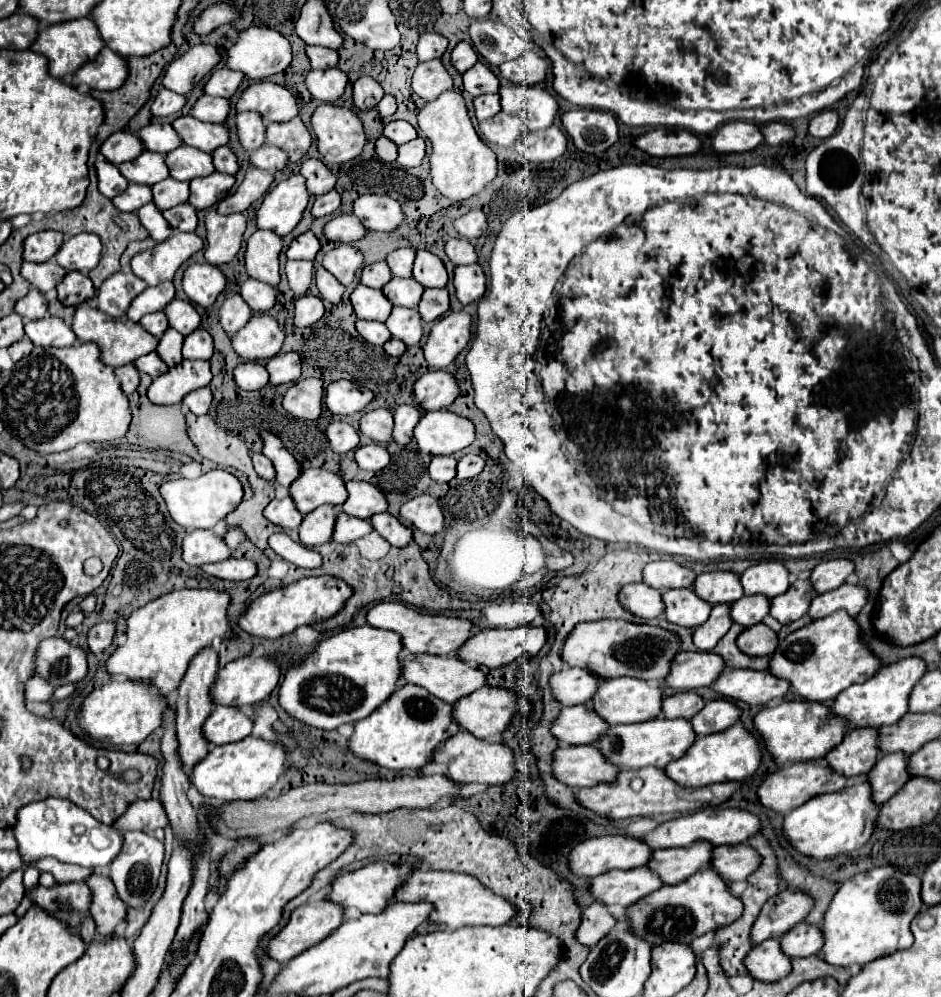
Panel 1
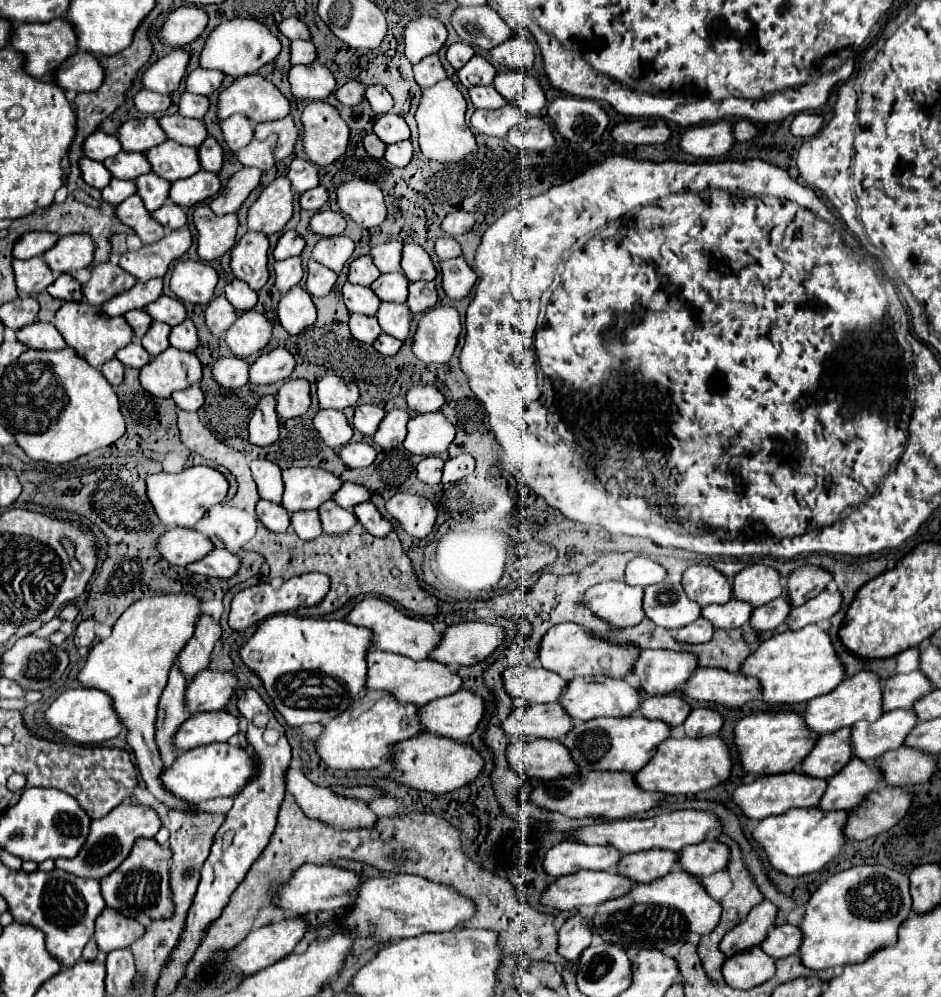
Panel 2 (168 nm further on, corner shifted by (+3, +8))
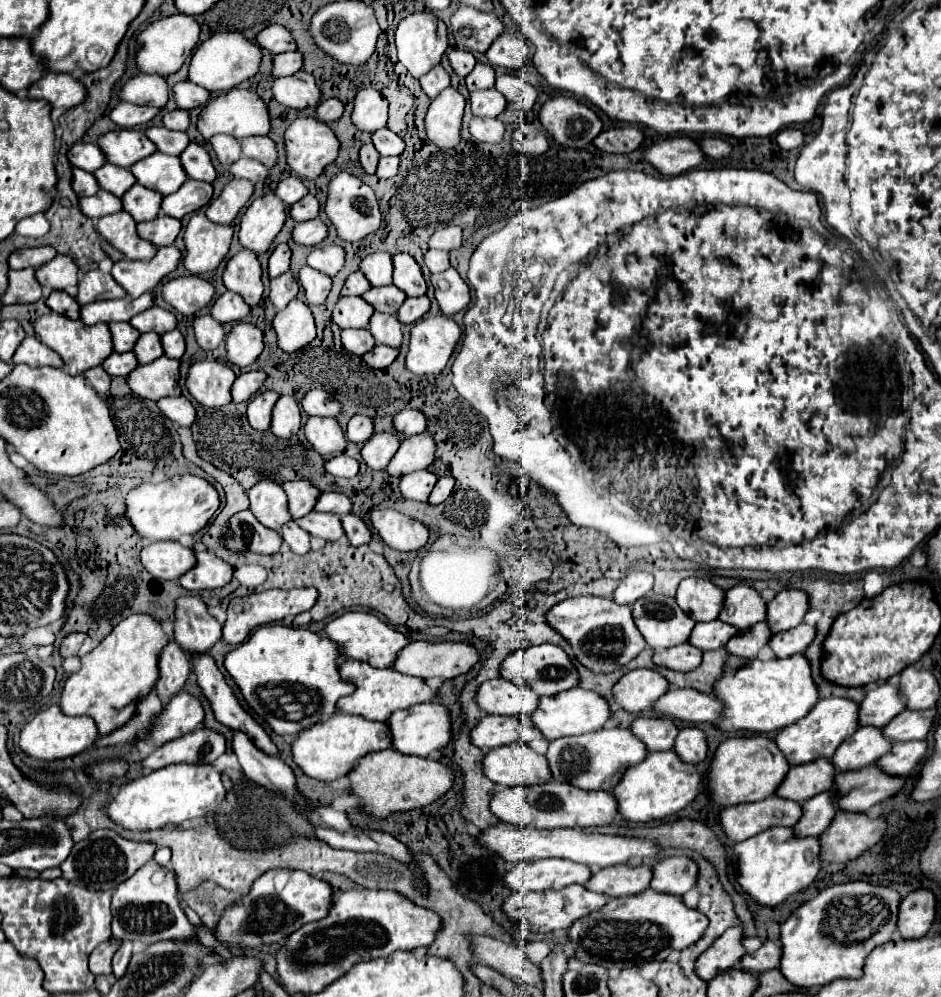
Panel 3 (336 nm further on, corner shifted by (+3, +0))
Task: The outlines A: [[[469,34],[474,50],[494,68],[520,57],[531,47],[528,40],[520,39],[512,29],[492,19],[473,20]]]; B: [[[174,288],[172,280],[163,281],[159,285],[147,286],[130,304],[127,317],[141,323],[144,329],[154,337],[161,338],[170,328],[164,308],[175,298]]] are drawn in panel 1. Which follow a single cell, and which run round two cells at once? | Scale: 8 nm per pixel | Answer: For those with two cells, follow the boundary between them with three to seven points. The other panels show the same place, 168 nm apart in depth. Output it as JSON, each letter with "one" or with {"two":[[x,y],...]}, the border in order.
{"A":"one","B":{"two":[[163,310],[148,312],[139,322]]}}

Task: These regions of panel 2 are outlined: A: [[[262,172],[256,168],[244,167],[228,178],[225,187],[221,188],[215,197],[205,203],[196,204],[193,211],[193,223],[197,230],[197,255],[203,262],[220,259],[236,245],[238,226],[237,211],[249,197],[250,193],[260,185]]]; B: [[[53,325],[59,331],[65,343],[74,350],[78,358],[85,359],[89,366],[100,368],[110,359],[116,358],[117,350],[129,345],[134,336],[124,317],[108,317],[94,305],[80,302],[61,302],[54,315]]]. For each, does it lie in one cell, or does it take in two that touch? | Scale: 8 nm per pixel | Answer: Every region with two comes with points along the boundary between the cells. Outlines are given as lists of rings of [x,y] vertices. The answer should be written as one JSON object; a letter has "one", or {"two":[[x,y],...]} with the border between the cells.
{"A":{"two":[[207,202],[207,205],[215,214],[235,214]]},"B":"one"}

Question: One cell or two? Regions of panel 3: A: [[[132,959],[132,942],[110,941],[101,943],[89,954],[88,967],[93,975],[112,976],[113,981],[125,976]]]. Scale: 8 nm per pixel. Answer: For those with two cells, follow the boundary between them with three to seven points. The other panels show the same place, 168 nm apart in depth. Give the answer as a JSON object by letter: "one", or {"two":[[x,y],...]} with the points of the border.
{"A":{"two":[[119,941],[119,946],[111,958],[112,975]]}}

